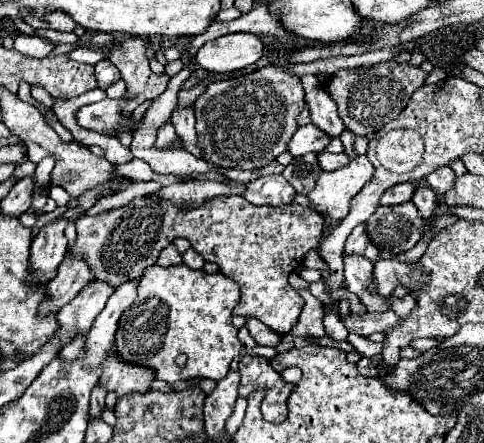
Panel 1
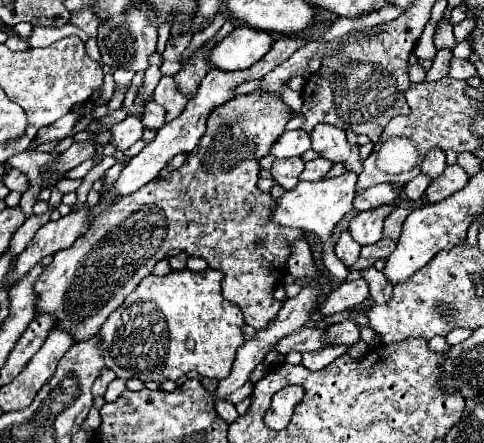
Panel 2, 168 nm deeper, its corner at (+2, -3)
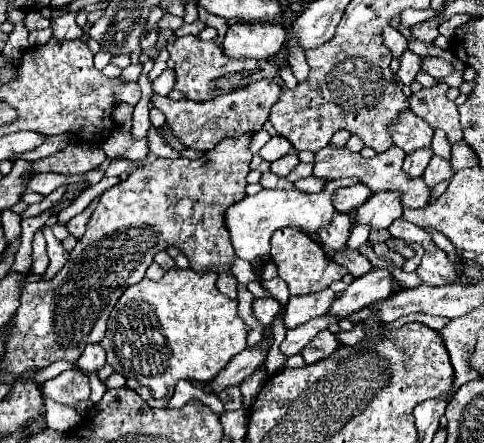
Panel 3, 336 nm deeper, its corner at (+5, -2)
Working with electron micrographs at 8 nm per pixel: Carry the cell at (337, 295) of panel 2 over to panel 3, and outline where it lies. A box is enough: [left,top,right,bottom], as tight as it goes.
[284,289,334,329]

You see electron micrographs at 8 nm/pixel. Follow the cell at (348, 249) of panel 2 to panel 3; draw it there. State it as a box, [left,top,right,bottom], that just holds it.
[318,213,350,249]

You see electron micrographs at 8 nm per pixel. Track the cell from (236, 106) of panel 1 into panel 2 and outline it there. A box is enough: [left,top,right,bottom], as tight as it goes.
[35,90,305,340]

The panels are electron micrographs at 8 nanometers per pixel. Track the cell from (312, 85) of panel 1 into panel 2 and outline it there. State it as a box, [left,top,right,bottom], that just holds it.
[311,124,361,172]

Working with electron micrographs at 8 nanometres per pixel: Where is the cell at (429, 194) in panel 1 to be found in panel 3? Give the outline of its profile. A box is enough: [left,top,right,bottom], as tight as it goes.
[402,149,432,177]

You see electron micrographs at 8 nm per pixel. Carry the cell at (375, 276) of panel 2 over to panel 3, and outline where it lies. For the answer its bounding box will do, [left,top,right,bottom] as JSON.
[332,247,372,277]

